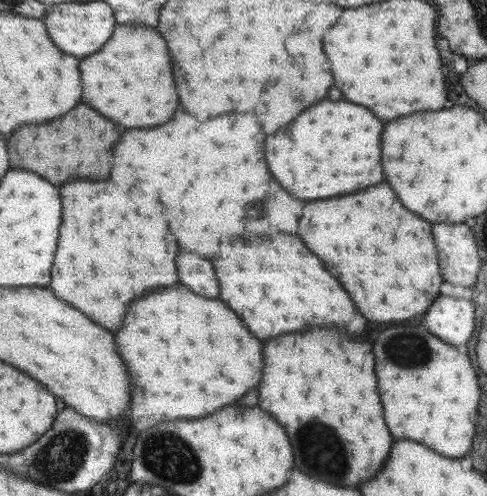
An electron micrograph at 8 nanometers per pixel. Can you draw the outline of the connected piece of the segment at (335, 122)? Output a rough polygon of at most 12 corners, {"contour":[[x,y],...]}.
{"contour":[[323,100],[265,138],[265,160],[299,200],[383,180],[383,124]]}

